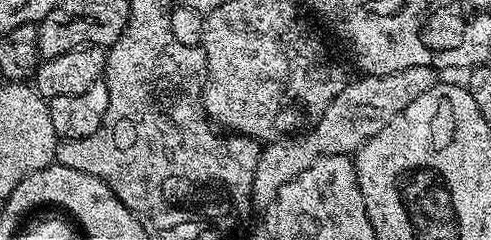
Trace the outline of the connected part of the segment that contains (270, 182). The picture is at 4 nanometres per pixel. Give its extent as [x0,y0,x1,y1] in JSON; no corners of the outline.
[252,67,440,206]

